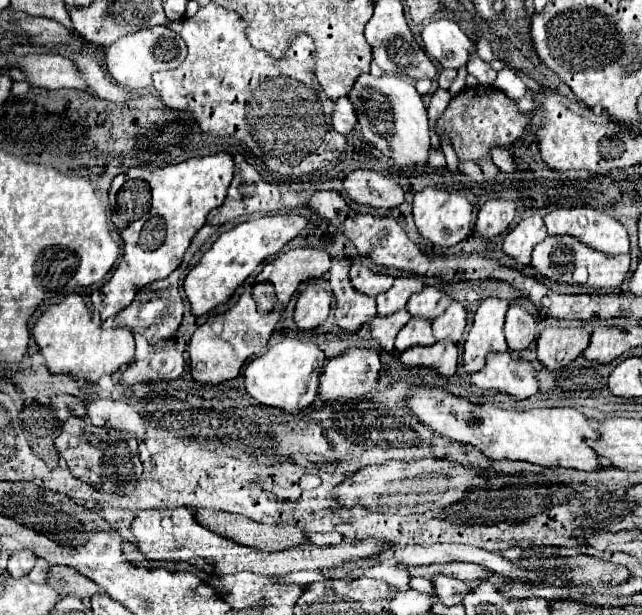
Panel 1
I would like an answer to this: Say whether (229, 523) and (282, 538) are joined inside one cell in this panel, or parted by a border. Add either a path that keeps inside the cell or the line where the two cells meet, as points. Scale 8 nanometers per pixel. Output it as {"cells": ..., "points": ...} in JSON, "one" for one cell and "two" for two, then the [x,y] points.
{"cells":"one","points":[[256,530]]}

